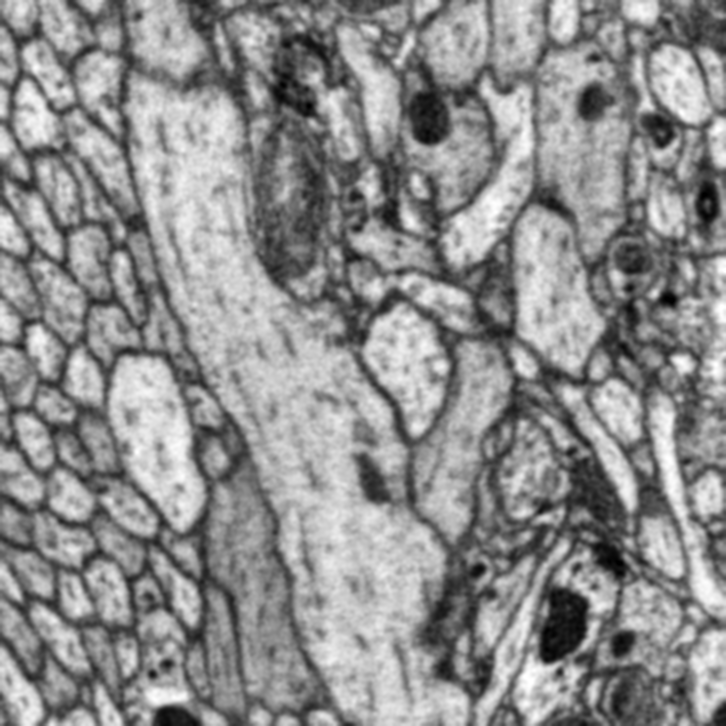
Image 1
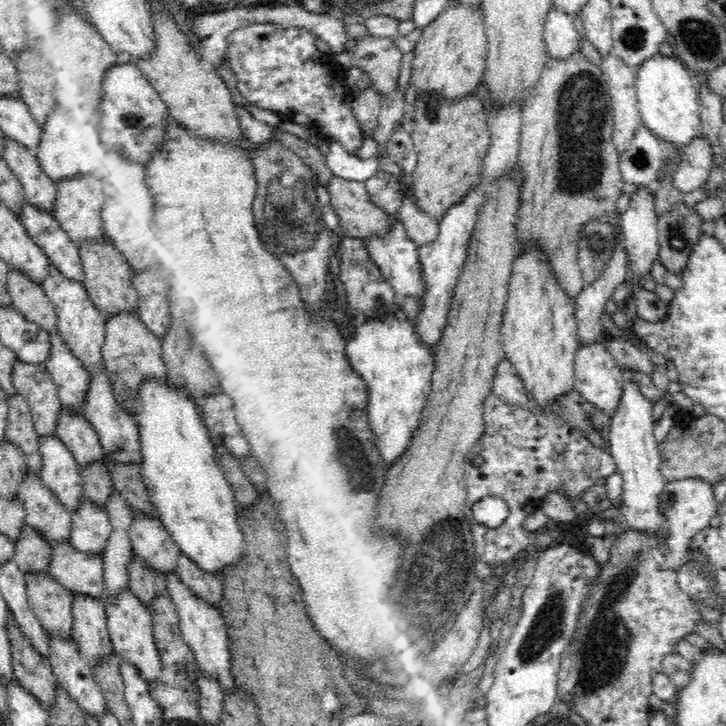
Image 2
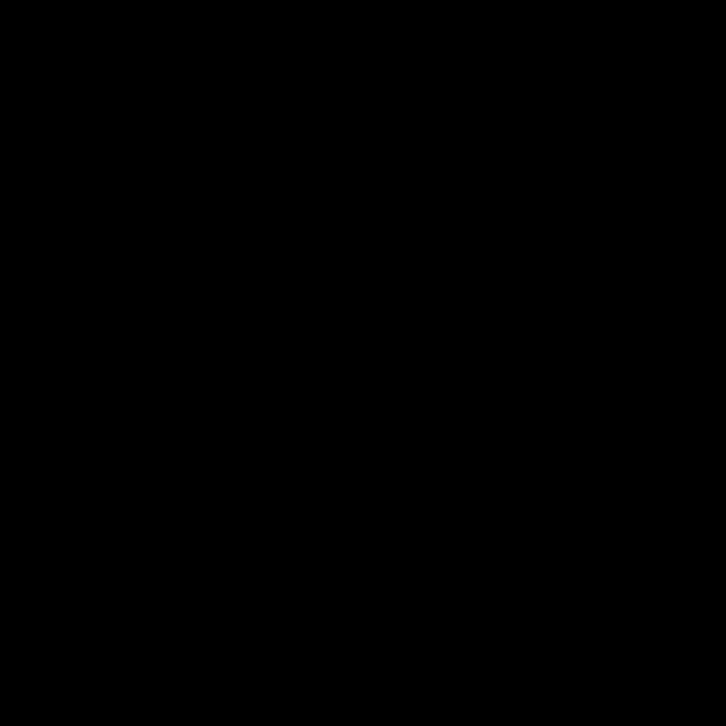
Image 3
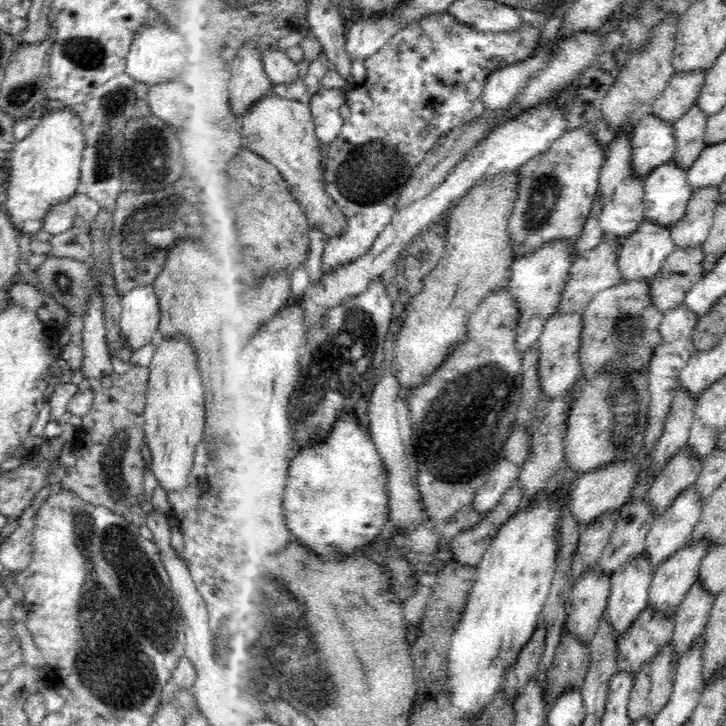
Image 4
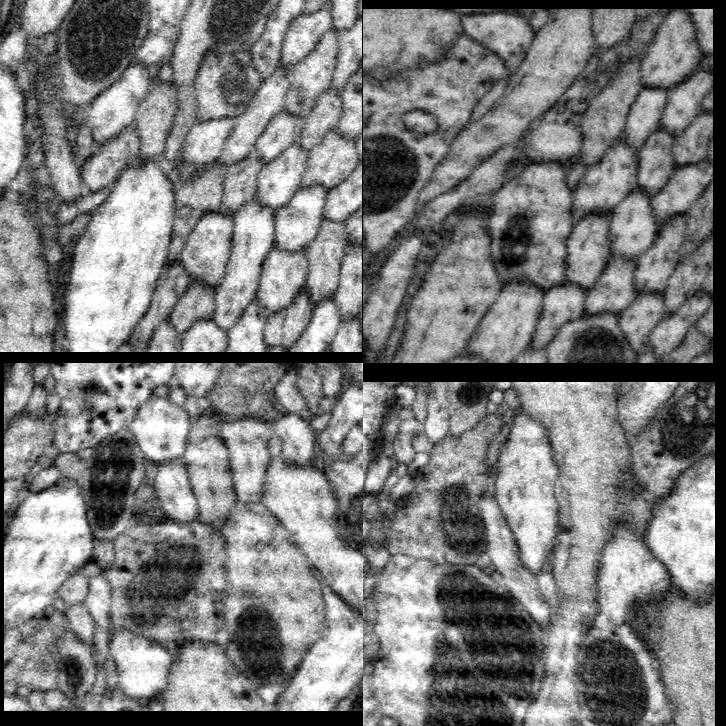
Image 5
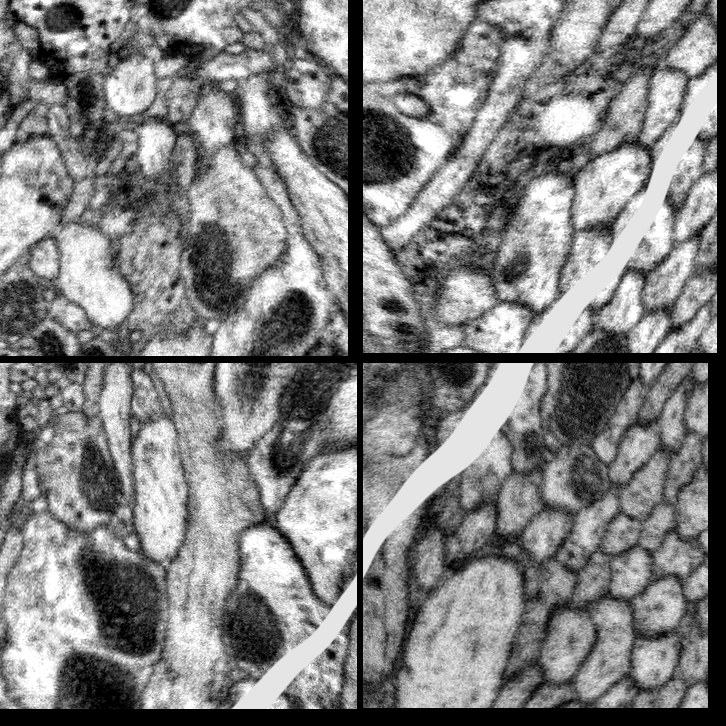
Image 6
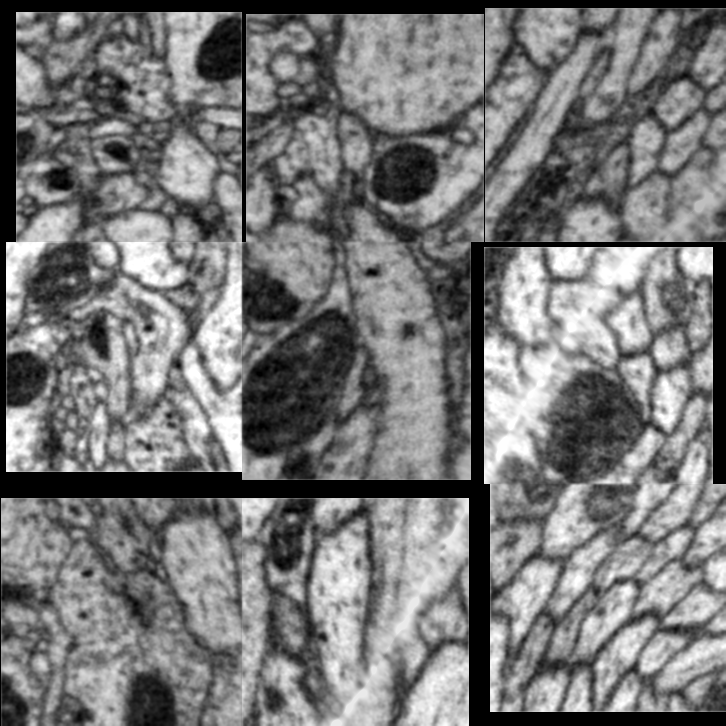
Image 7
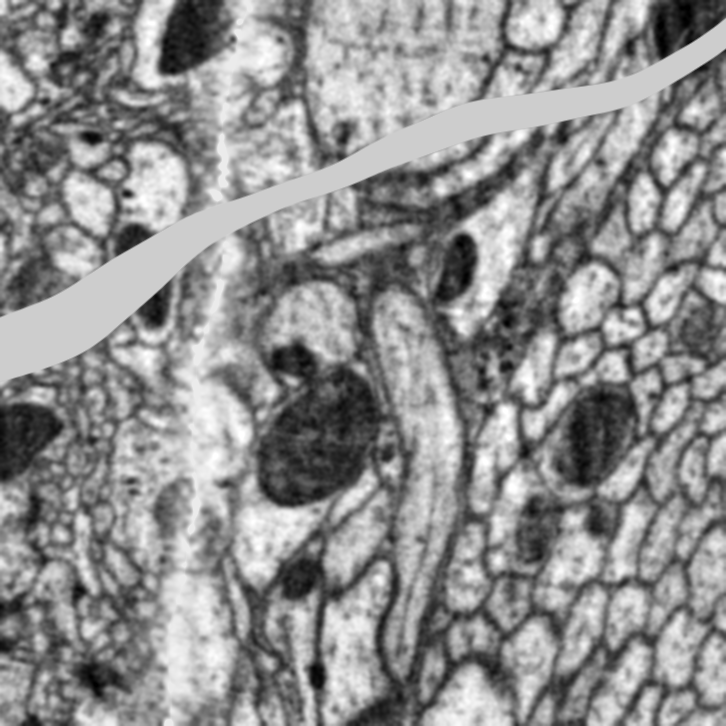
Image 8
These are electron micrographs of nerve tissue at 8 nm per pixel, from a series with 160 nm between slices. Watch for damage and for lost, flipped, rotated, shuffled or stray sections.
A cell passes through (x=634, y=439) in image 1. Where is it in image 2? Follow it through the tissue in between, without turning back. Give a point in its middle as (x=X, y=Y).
(x=600, y=382)

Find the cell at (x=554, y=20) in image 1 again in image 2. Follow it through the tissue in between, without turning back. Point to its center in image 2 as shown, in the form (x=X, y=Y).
(x=561, y=39)

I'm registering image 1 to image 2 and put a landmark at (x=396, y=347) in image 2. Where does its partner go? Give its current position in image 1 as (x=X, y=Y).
(x=407, y=367)

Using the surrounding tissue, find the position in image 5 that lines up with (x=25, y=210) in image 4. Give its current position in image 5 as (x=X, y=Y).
(x=25, y=563)

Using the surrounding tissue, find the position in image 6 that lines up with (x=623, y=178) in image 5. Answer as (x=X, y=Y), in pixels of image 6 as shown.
(x=647, y=146)

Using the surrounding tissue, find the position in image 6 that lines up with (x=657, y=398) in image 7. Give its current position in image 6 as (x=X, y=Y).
(x=640, y=377)

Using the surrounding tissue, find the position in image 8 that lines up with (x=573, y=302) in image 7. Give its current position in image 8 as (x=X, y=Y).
(x=587, y=327)

